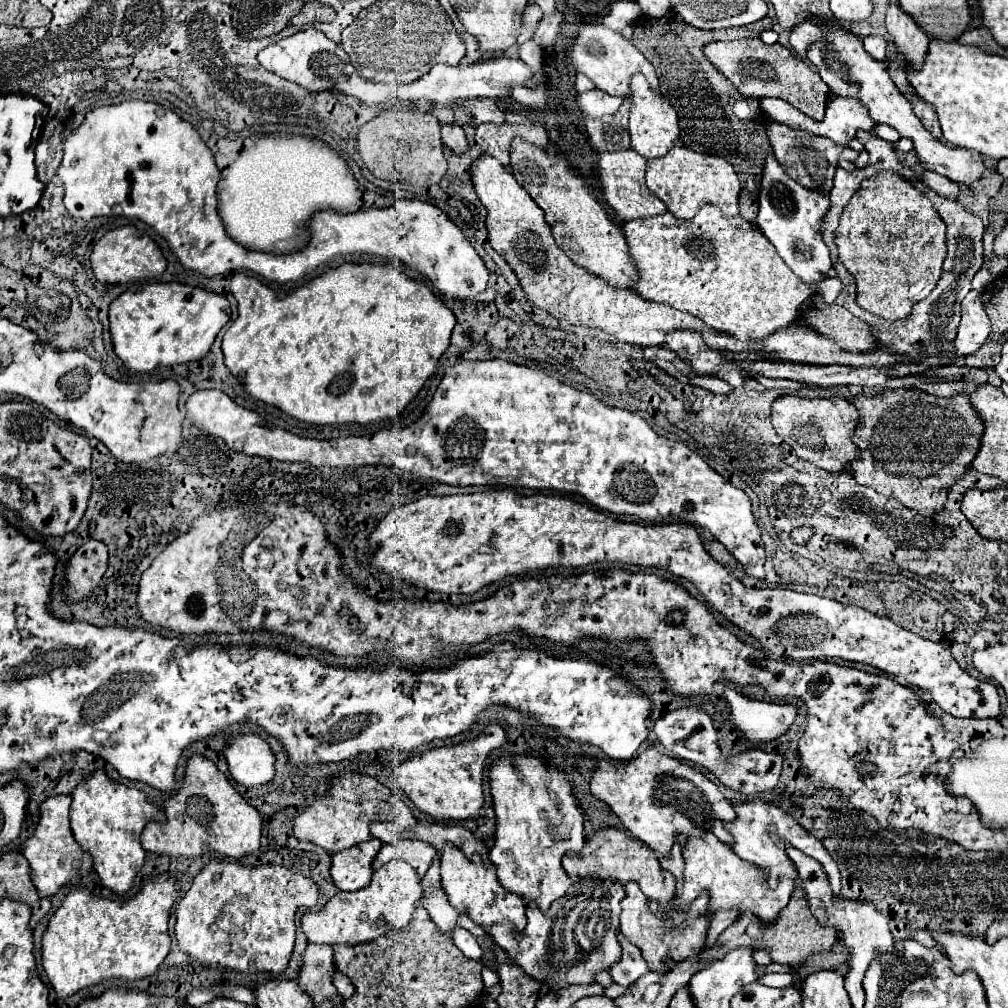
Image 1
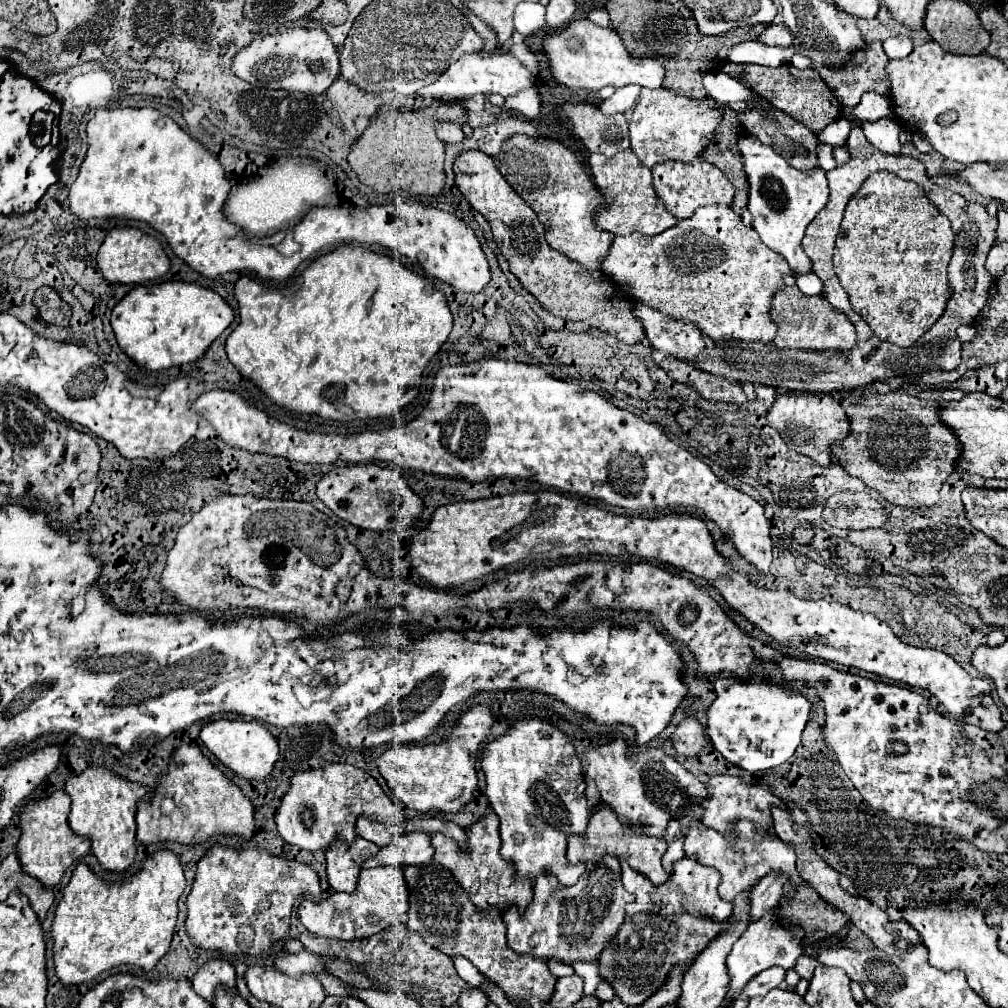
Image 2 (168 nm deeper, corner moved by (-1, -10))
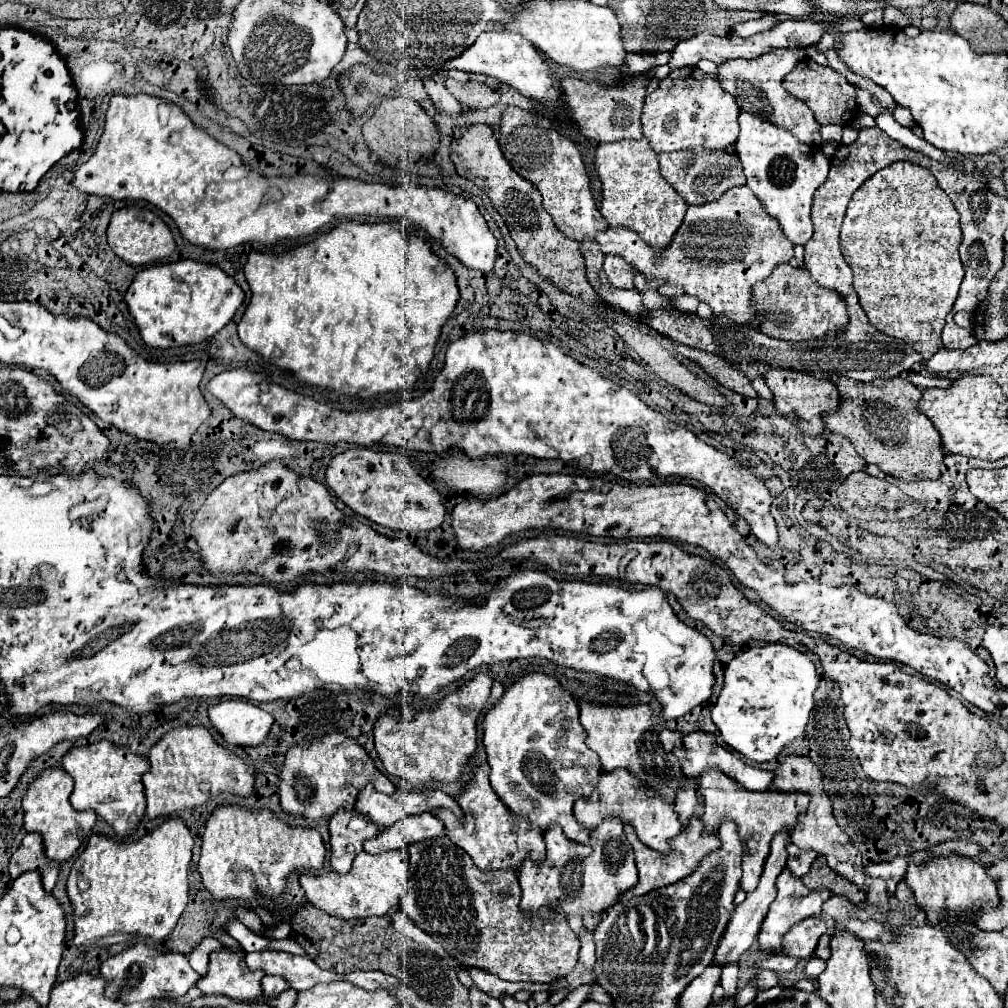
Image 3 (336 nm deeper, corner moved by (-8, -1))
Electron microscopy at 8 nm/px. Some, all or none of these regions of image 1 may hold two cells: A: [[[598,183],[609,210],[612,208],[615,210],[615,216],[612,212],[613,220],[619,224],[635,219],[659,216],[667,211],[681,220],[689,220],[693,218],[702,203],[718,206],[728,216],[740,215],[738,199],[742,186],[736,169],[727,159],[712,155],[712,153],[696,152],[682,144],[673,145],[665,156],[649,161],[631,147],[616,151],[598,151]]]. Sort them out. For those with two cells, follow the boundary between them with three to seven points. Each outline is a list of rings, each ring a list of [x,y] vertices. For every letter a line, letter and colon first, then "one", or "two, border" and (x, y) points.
A: two, border (647, 161), (645, 185), (665, 204), (668, 210)

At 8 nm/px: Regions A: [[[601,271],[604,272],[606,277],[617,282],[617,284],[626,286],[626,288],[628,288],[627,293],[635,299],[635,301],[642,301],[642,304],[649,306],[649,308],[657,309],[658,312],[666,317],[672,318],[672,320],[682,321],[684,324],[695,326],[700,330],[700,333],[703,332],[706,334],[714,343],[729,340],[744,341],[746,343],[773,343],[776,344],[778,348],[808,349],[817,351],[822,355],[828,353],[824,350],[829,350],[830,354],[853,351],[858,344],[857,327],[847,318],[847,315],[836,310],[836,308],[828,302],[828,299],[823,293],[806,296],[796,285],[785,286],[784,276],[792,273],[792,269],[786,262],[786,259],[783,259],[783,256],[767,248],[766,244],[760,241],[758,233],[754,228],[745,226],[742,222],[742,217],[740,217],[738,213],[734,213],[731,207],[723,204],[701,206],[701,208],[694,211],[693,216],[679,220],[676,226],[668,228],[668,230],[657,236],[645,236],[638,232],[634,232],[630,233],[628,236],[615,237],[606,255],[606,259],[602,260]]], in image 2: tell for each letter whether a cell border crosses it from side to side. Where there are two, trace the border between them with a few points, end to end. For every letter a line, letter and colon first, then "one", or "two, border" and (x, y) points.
A: two, border (785, 287), (779, 288), (771, 299), (769, 313), (777, 327), (773, 343)

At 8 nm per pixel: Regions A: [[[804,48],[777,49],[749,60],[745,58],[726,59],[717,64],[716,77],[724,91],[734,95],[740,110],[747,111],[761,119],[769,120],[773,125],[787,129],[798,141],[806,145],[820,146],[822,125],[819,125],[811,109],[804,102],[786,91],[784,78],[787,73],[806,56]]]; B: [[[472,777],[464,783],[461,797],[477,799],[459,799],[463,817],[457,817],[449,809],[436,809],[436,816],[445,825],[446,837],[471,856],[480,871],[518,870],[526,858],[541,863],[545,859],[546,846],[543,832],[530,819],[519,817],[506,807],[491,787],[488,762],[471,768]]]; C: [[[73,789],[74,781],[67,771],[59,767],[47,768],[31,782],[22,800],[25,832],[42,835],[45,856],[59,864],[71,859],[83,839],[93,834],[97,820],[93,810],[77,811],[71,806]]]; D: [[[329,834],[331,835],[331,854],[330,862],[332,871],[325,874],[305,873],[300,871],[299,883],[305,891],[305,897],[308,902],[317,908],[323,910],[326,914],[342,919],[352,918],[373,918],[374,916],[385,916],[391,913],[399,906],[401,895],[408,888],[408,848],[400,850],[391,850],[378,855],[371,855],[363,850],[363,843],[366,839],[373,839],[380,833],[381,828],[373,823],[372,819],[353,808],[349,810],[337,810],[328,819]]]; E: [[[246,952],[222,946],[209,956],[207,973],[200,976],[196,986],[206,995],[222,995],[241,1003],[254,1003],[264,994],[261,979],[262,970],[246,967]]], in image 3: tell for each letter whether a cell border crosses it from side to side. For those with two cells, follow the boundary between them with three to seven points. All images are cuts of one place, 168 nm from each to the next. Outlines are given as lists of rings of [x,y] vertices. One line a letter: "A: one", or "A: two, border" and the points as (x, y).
A: one
B: one
C: one
D: two, border (363, 850), (352, 861), (350, 868), (346, 872), (338, 873), (332, 870)
E: one

